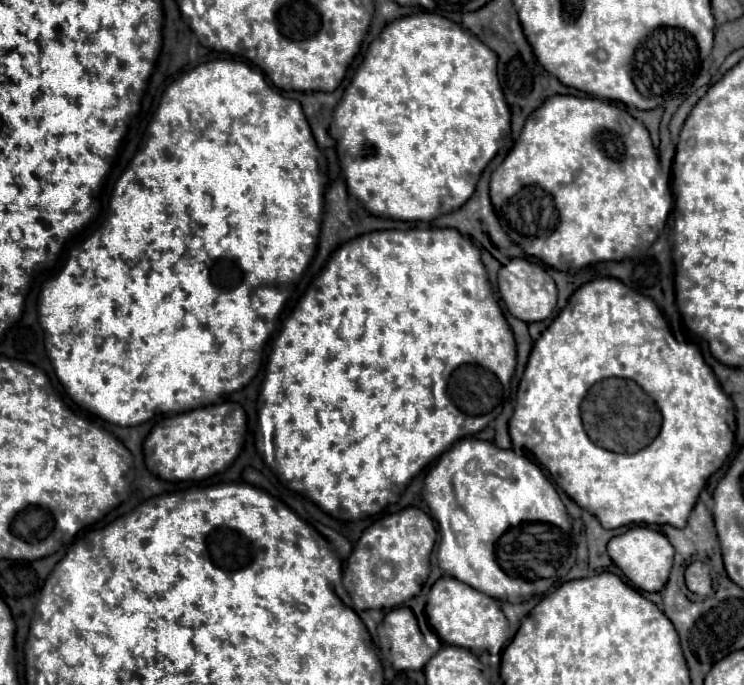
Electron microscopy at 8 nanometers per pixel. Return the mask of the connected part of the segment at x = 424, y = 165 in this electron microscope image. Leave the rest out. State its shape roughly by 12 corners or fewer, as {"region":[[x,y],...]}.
{"region":[[393,20],[333,112],[369,214],[461,208],[511,133],[497,56]]}

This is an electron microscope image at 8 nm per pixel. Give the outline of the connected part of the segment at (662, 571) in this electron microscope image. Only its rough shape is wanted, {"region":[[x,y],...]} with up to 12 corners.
{"region":[[631,528],[607,544],[611,560],[645,592],[673,566],[661,532]]}

